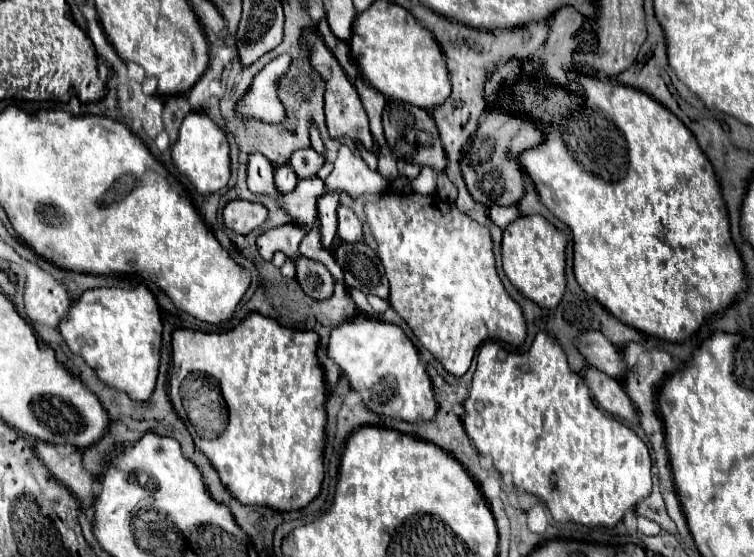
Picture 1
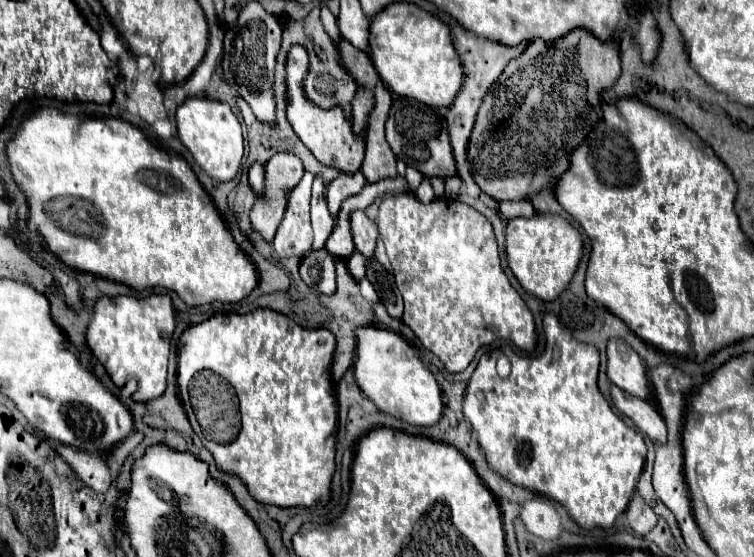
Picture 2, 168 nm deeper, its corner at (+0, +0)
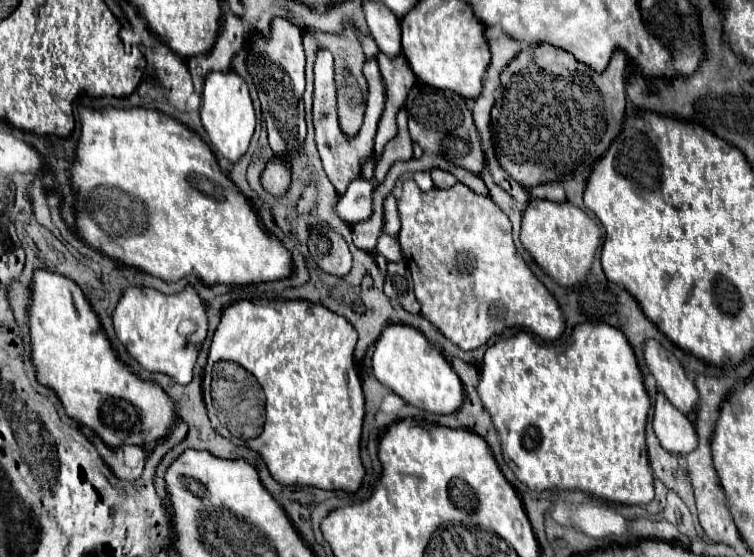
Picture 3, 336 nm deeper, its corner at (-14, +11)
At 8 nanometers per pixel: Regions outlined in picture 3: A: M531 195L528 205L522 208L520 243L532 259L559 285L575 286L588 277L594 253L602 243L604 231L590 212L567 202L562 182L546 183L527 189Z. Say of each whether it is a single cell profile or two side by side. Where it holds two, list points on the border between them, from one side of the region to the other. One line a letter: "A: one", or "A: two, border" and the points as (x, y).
A: two, border (531, 197), (547, 198), (559, 202), (566, 201)

